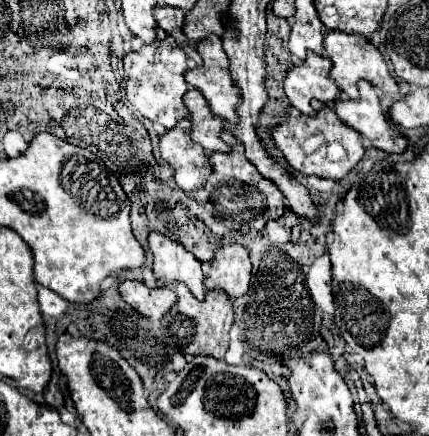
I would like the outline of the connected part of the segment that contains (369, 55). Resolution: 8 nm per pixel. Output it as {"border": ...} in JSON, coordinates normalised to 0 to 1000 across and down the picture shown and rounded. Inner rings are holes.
{"border":[[[767,71],[758,80],[758,126],[776,140],[772,177],[781,181],[786,200],[814,227],[837,227],[837,204],[832,204],[837,186],[860,186],[869,200],[883,200],[902,218],[925,218],[930,213],[930,195],[911,177],[907,154],[902,154],[897,135],[893,135],[893,126],[851,85],[841,85],[841,80],[814,80],[814,76],[790,76],[790,71]]]}

